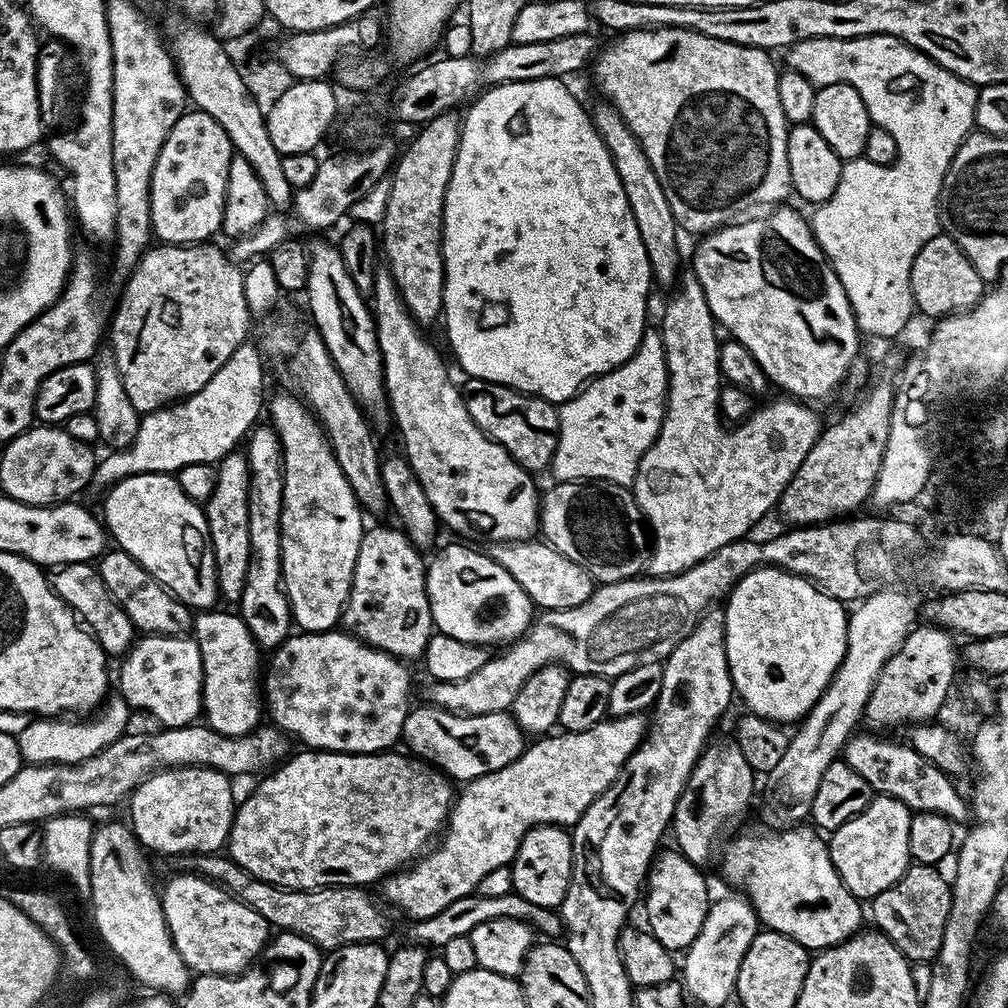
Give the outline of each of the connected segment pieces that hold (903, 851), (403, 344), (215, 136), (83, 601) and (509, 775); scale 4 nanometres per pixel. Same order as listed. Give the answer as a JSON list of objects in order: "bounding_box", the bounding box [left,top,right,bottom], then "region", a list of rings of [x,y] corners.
[{"bounding_box":[828,795,912,900],"region":[[[875,795],[854,818],[835,829],[828,840],[829,856],[843,884],[859,900],[871,900],[889,889],[911,864],[909,822],[912,811],[900,799]]]},{"bounding_box":[370,270,542,544],"region":[[[380,270],[375,273],[373,288],[370,293],[370,311],[376,321],[376,337],[380,343],[380,353],[384,363],[384,390],[386,393],[387,407],[392,407],[392,416],[396,419],[396,424],[400,427],[400,436],[404,439],[403,455],[406,457],[408,464],[414,470],[418,482],[422,482],[422,490],[426,490],[426,498],[430,498],[430,506],[436,511],[436,519],[441,525],[444,524],[452,532],[457,532],[457,537],[464,538],[464,535],[473,536],[476,540],[488,540],[492,544],[501,544],[511,540],[531,540],[537,535],[540,527],[540,501],[542,499],[541,489],[536,489],[533,473],[527,472],[521,464],[517,464],[506,449],[498,442],[494,442],[485,432],[478,427],[470,418],[470,414],[464,405],[464,397],[458,384],[448,377],[448,372],[444,369],[444,360],[440,357],[440,352],[423,336],[421,325],[408,312],[408,308],[400,299],[400,292],[396,288],[394,278],[386,270]]]},{"bounding_box":[150,110,234,244],"region":[[[199,110],[185,111],[174,122],[150,182],[150,218],[155,239],[162,244],[203,244],[221,231],[228,171],[234,149],[226,130]]]},{"bounding_box":[50,563,134,658],"region":[[[91,563],[63,564],[51,573],[50,583],[62,598],[62,602],[76,613],[80,623],[91,632],[98,646],[102,646],[105,654],[112,658],[120,658],[132,647],[134,629],[130,618],[122,610],[122,606],[114,602],[114,598],[102,582],[99,571]]]},{"bounding_box":[382,715,646,921],"region":[[[643,715],[617,716],[595,724],[590,730],[561,731],[560,736],[545,735],[537,739],[540,740],[537,744],[529,743],[516,760],[501,763],[493,772],[478,774],[473,780],[467,781],[461,787],[464,789],[461,792],[459,789],[458,795],[453,799],[446,827],[439,837],[440,845],[437,848],[429,847],[419,858],[387,877],[382,884],[385,896],[383,899],[393,909],[401,908],[406,915],[412,916],[408,918],[413,921],[425,920],[438,914],[438,910],[446,910],[450,902],[458,902],[458,898],[473,895],[478,882],[482,882],[482,878],[486,878],[490,870],[509,867],[518,854],[522,838],[530,829],[537,828],[539,824],[576,824],[578,818],[582,818],[586,806],[590,806],[590,802],[594,802],[594,798],[598,798],[602,790],[612,785],[630,754],[634,754],[634,750],[640,747],[646,735],[644,719]]]}]

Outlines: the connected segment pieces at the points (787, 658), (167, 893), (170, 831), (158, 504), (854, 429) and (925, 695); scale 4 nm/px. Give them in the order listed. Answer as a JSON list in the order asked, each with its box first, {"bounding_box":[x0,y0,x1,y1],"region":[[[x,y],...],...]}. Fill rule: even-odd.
[{"bounding_box":[723,566,849,726],"region":[[[767,566],[755,568],[742,577],[728,593],[726,603],[728,608],[723,609],[726,662],[739,703],[741,700],[749,713],[781,726],[790,725],[791,720],[802,721],[828,689],[848,648],[849,613],[845,605],[808,580]]]},{"bounding_box":[159,870,270,976],"region":[[[185,870],[172,876],[164,884],[164,892],[159,893],[162,914],[166,918],[166,926],[170,932],[172,945],[182,954],[182,962],[193,973],[230,976],[239,974],[249,967],[264,951],[270,939],[270,925],[250,906],[237,900],[230,892],[225,892],[219,883],[204,879],[203,876]]]},{"bounding_box":[127,768,237,856],"region":[[[162,768],[147,776],[127,801],[128,812],[132,815],[130,827],[136,839],[145,849],[152,852],[165,852],[168,856],[184,856],[189,854],[216,854],[228,843],[232,818],[236,815],[237,801],[232,801],[233,781],[225,772],[217,768]]]},{"bounding_box":[103,472,218,610],"region":[[[144,472],[126,477],[103,493],[103,523],[116,539],[115,547],[121,552],[130,554],[144,569],[167,588],[173,596],[193,610],[208,610],[218,600],[216,587],[216,563],[212,553],[212,542],[208,539],[208,520],[204,517],[204,508],[192,500],[182,490],[175,475],[166,472]]]},{"bounding_box":[778,376,897,526],"region":[[[880,376],[876,381],[871,381],[870,387],[863,393],[864,401],[856,404],[837,424],[832,424],[821,431],[816,439],[815,451],[824,452],[824,456],[813,454],[808,456],[798,466],[794,478],[786,486],[786,490],[780,495],[778,513],[792,526],[811,526],[831,522],[837,518],[847,517],[859,504],[868,504],[872,490],[876,487],[876,479],[882,466],[884,451],[888,445],[888,435],[892,425],[892,406],[896,403],[897,389],[892,388],[892,380],[888,376]]]},{"bounding_box":[862,626,958,730],"region":[[[943,626],[920,627],[913,627],[907,638],[901,642],[900,649],[884,663],[874,682],[874,690],[864,706],[862,715],[863,723],[868,723],[872,727],[869,729],[884,730],[880,728],[896,728],[899,724],[913,726],[931,721],[938,716],[939,708],[950,696],[948,690],[952,686],[952,679],[956,676],[956,656],[958,660],[958,652],[952,649],[953,633]]]}]

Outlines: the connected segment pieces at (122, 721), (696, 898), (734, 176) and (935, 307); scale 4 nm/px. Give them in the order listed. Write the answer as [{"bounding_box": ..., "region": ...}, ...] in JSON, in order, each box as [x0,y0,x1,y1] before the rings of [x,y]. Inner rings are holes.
[{"bounding_box":[16,694,132,764],"region":[[[114,694],[89,718],[33,719],[16,736],[23,761],[30,764],[78,764],[85,761],[127,731],[130,715],[132,710],[123,696]]]},{"bounding_box":[642,851,710,954],"region":[[[680,851],[663,852],[653,859],[648,870],[642,905],[648,915],[647,931],[658,938],[669,952],[680,954],[692,945],[694,938],[698,938],[698,930],[702,930],[702,922],[706,922],[710,903],[708,884],[704,881],[704,872],[691,864]]]},{"bounding_box":[591,28,793,234],"region":[[[639,28],[632,32],[617,35],[609,48],[601,47],[591,65],[592,76],[600,87],[605,101],[618,110],[620,117],[630,126],[634,138],[646,150],[646,158],[650,158],[650,166],[654,166],[654,174],[658,174],[658,182],[662,182],[662,190],[666,190],[666,202],[670,202],[670,210],[674,210],[674,218],[681,229],[695,234],[715,232],[726,224],[731,224],[747,208],[755,204],[780,206],[787,196],[793,195],[790,178],[790,162],[788,161],[788,119],[782,114],[782,106],[778,102],[778,67],[771,60],[769,53],[763,48],[738,46],[734,42],[722,42],[722,38],[710,38],[706,34],[698,34],[685,28]]]},{"bounding_box":[910,234,986,318],"region":[[[947,234],[930,238],[930,242],[918,250],[918,258],[914,258],[914,266],[910,270],[910,286],[913,305],[931,318],[966,312],[980,301],[986,291],[986,282],[978,270],[974,270],[970,258],[962,254],[958,242],[954,242],[954,238]]]}]

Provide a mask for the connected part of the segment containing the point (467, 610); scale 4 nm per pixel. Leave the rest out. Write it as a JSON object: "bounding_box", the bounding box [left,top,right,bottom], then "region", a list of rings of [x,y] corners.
{"bounding_box":[426,542,534,646],"region":[[[464,542],[456,543],[460,544],[442,549],[426,568],[435,631],[450,634],[458,642],[481,646],[507,646],[519,640],[534,619],[534,605],[526,590],[483,551],[475,552]]]}

